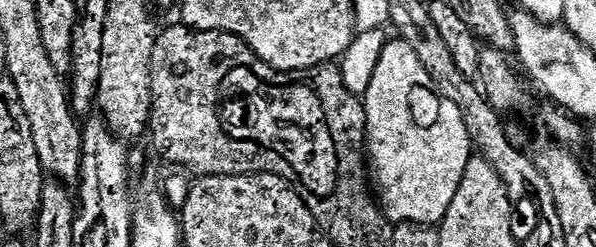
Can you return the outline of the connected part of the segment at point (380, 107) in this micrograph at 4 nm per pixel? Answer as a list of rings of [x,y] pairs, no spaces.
[[[402,37],[390,38],[383,49],[383,57],[379,57],[379,65],[375,65],[375,77],[371,77],[363,102],[367,113],[367,159],[375,176],[375,191],[384,218],[386,215],[393,225],[440,224],[447,209],[451,209],[451,201],[455,201],[455,193],[459,193],[459,181],[463,181],[463,173],[475,155],[475,144],[459,105],[437,90],[437,82],[419,59],[419,53]]]

